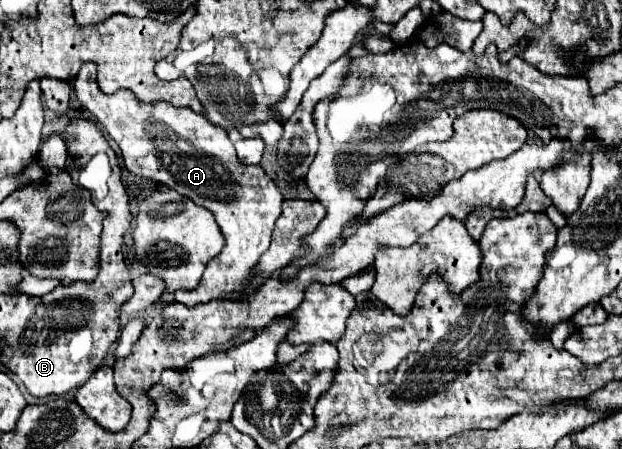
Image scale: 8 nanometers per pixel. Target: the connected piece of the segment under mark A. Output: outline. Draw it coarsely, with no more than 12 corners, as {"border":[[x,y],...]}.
{"border":[[73,86],[131,174],[213,212],[225,236],[191,308],[241,294],[283,194],[191,108]]}

